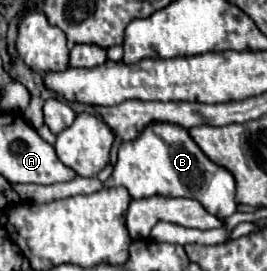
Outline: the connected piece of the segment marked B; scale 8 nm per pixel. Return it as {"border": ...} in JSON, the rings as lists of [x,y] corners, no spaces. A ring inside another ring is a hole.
{"border":[[[154,122],[144,134],[140,134],[140,138],[136,138],[136,142],[124,142],[124,146],[120,146],[118,164],[104,182],[104,188],[112,186],[124,186],[132,198],[160,194],[170,198],[194,198],[218,218],[228,218],[236,212],[232,174],[214,164],[192,140],[188,130],[170,122]]]}

